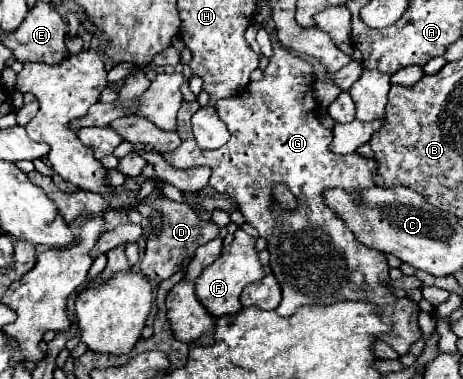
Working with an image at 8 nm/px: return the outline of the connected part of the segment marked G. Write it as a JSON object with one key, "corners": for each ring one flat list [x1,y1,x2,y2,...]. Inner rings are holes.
{"corners":[[271,37,271,41,275,53,263,71,263,79,249,83,249,87,235,97,217,101,219,117,227,123,231,139,215,151,199,149,191,131,191,115,195,109,183,105,177,113,181,147,163,157,175,167,209,165,213,171,209,185,219,193,231,195,247,223,267,239,267,249,271,253,269,265,283,291,283,299,275,309,279,315,289,317,303,305,369,301,391,327,381,339,399,355,405,355,411,345,423,337,417,325,417,303,409,297,395,297,391,293,385,253,361,245,353,231,323,203,323,193,329,187,343,187,349,193,373,187,375,161,359,153,337,155,329,151,333,133,325,129,315,115,313,67,287,53,275,37],[275,183,285,183,293,195,297,195,299,207,295,211,283,211,281,215,269,211,271,187]]}

